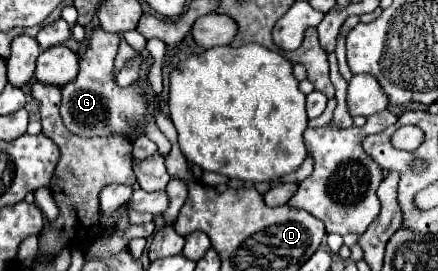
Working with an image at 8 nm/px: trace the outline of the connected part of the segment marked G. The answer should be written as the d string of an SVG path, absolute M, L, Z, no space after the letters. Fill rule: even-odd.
M95 28L89 38L89 48L79 60L79 76L71 84L63 86L61 116L65 126L81 136L107 136L107 134L133 134L139 120L147 116L147 104L143 90L137 84L119 88L113 78L113 62L119 50L119 34L109 34L103 28Z

